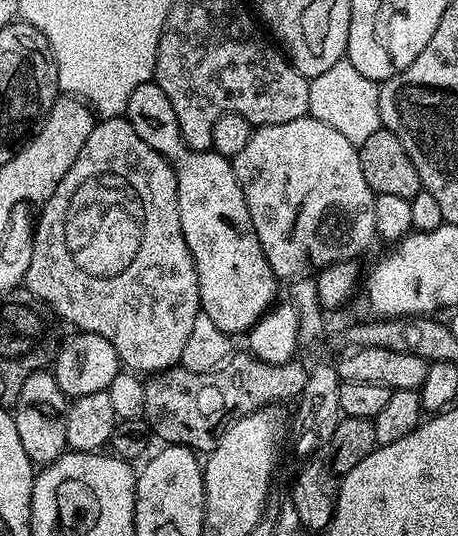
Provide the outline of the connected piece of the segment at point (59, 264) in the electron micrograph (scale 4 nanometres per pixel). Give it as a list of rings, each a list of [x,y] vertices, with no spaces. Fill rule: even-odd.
[[[126,117],[96,121],[93,132],[89,132],[89,140],[85,140],[85,148],[81,148],[77,160],[73,160],[73,168],[65,172],[61,184],[57,184],[57,192],[53,192],[53,196],[49,196],[49,200],[42,203],[40,210],[43,211],[37,214],[35,222],[33,260],[29,260],[26,289],[31,290],[33,296],[50,306],[60,319],[63,317],[65,321],[72,322],[76,331],[105,336],[105,340],[109,340],[109,344],[117,348],[120,363],[128,371],[151,376],[156,372],[172,369],[182,359],[185,344],[189,341],[189,332],[193,332],[193,320],[197,320],[201,307],[195,257],[189,252],[189,244],[185,244],[185,236],[181,232],[181,216],[177,208],[177,176],[167,158],[161,156],[161,152],[149,148],[149,144],[145,144],[145,140],[137,136],[133,124],[129,124]]]

